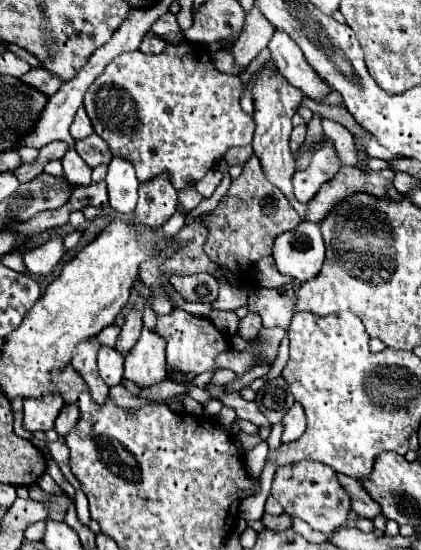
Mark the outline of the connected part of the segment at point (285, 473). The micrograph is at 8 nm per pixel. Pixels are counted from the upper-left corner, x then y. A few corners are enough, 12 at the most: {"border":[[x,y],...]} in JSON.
{"border":[[278,467],[272,497],[290,517],[332,533],[350,513],[336,471]]}

